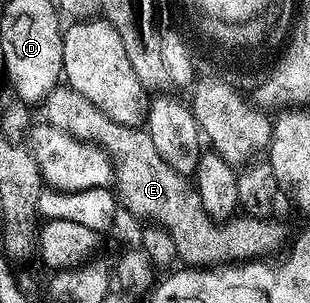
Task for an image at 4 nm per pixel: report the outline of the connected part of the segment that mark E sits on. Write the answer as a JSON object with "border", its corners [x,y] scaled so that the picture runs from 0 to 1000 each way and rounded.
{"border":[[[197,281],[168,297],[142,327],[135,363],[155,389],[148,399],[155,419],[184,419],[194,432],[226,439],[281,472],[310,472],[358,512],[374,541],[381,620],[387,617],[381,657],[397,693],[403,683],[419,706],[465,723],[452,729],[487,729],[513,749],[532,749],[548,782],[561,782],[561,822],[571,845],[584,858],[597,855],[590,865],[603,878],[690,881],[752,861],[839,861],[874,845],[865,842],[874,828],[900,822],[916,789],[916,749],[903,736],[887,736],[887,719],[835,723],[816,710],[765,703],[748,719],[719,729],[684,723],[677,703],[652,690],[652,663],[639,650],[629,614],[613,601],[610,581],[574,571],[548,541],[523,531],[523,515],[510,505],[510,492],[497,492],[497,465],[477,446],[474,429],[419,413],[381,413],[381,399],[342,386],[342,373],[316,360],[316,347],[300,347],[281,320],[265,320],[265,307],[252,307],[235,287],[216,281]]]}

